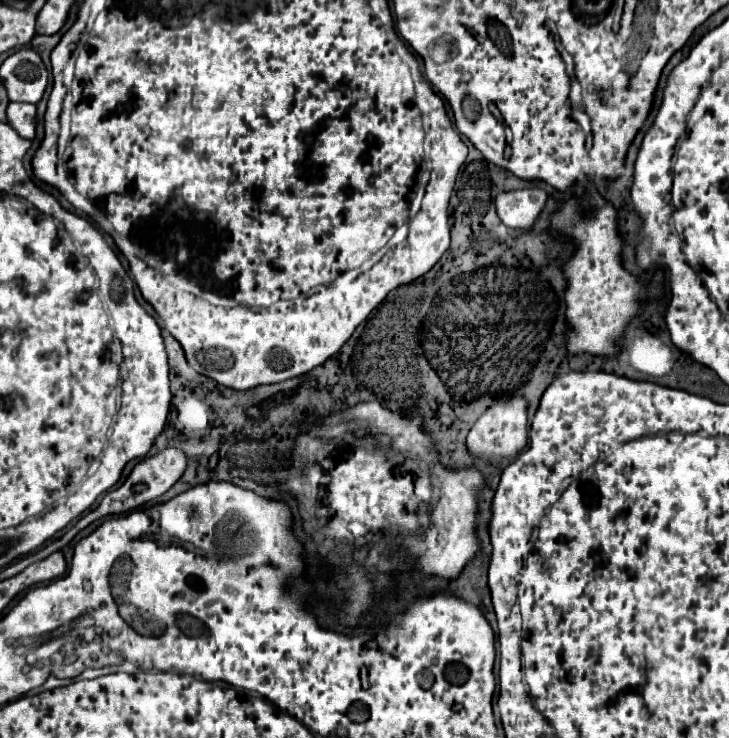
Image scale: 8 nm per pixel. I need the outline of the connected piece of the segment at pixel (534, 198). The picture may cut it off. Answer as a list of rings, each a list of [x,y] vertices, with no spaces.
[[[540,188],[502,192],[496,198],[496,210],[500,220],[516,230],[530,232],[540,212],[546,206],[546,192]]]

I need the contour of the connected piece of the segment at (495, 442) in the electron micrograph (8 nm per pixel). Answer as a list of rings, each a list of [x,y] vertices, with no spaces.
[[[524,396],[498,398],[474,424],[468,434],[468,448],[474,458],[502,458],[516,456],[526,448],[528,440],[528,400]]]

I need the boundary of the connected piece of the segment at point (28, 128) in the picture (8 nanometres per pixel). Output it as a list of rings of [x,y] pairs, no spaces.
[[[12,102],[8,106],[8,122],[20,132],[20,136],[32,140],[36,136],[36,106]]]

